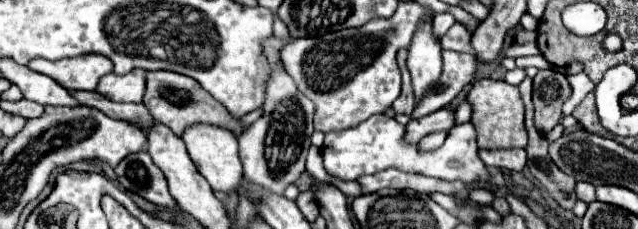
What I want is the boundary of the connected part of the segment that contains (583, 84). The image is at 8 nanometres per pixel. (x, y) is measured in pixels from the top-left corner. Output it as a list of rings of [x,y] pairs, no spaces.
[[[562,68],[562,72],[564,72],[564,76],[568,78],[568,82],[570,82],[570,86],[572,86],[572,96],[564,102],[564,116],[568,116],[568,114],[572,114],[572,110],[584,100],[584,96],[590,92],[590,90],[594,90],[594,84],[590,82],[590,78],[584,74],[584,72],[580,72],[580,74],[570,74],[570,72],[566,72],[566,68]]]

